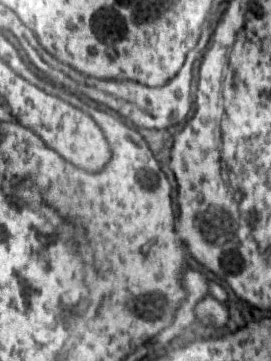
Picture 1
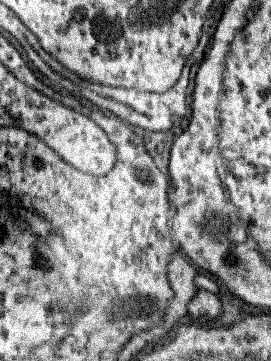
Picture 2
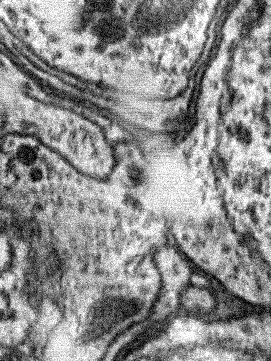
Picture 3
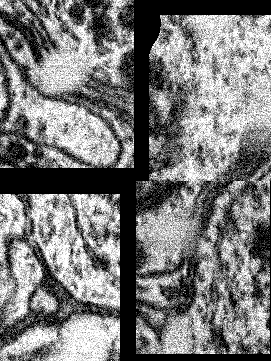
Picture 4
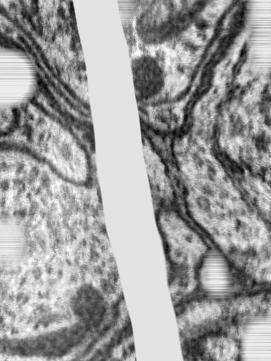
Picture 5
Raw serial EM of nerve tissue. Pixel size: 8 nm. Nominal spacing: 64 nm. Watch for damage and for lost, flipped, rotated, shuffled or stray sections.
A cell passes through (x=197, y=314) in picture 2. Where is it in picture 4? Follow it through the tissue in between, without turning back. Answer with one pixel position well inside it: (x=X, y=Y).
(x=43, y=300)

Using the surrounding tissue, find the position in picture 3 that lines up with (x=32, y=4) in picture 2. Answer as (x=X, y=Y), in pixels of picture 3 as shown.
(x=19, y=12)

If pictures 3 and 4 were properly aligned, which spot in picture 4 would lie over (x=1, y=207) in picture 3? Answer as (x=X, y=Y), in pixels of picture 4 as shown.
(x=157, y=49)

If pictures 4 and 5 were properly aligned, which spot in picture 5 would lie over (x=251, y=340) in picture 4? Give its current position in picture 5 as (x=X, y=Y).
(x=267, y=164)

